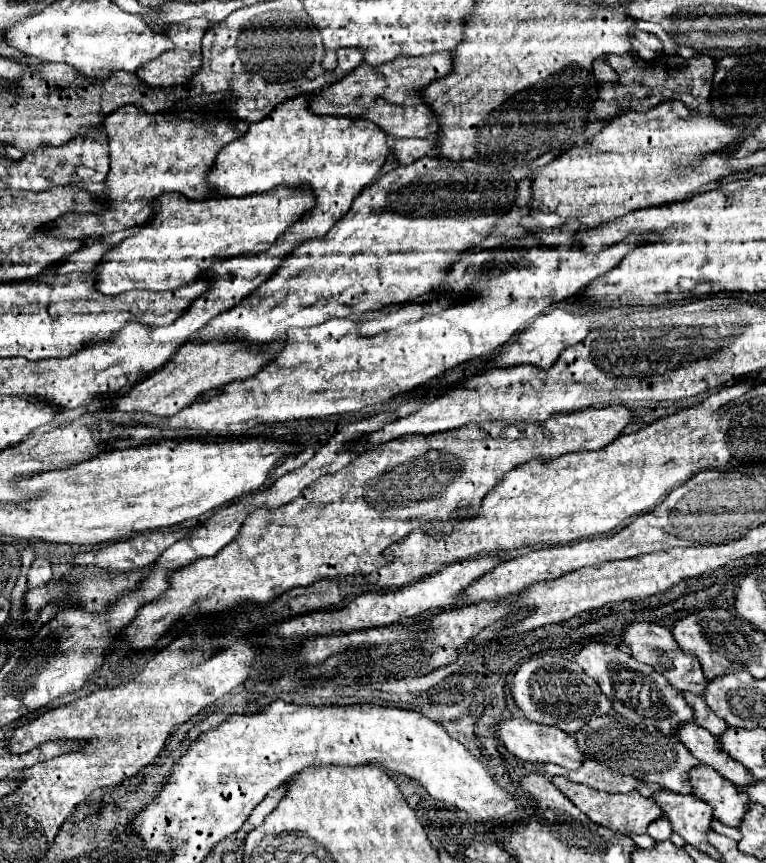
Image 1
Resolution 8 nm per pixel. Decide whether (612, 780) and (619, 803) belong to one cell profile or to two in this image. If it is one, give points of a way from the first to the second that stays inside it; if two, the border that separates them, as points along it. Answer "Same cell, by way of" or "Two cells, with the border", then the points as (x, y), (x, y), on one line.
Two cells, with the border (551, 778), (561, 775), (577, 784), (584, 784), (595, 790), (610, 793), (629, 793), (637, 790)

